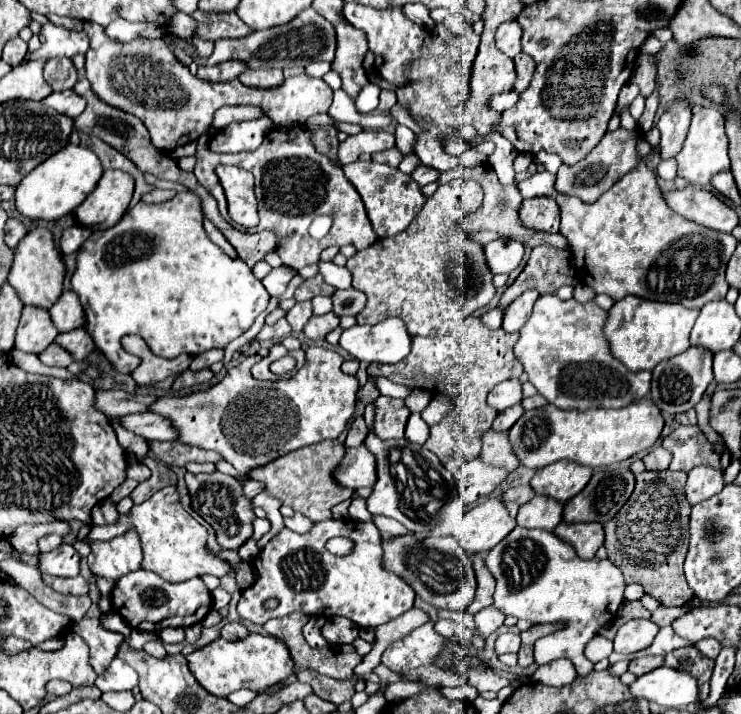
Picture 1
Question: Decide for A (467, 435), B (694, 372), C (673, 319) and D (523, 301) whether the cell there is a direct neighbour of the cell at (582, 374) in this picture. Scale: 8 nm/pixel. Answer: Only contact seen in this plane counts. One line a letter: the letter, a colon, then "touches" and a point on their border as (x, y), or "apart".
A: touches (515, 354)
B: touches (650, 383)
C: touches (614, 355)
D: touches (531, 313)

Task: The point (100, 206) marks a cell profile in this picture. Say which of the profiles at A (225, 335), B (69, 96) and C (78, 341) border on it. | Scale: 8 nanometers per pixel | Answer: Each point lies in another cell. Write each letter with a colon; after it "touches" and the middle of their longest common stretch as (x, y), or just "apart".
A: touches (112, 225)
B: apart
C: apart

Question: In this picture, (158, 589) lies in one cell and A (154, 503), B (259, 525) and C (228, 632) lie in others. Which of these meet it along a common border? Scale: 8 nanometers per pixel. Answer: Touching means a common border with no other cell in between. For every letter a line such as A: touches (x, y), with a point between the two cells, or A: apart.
A: touches (166, 579)
B: apart
C: apart

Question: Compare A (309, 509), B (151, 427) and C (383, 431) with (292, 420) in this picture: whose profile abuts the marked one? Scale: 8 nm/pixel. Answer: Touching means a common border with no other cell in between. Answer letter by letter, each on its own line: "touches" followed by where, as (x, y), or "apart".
A: touches (289, 452)
B: touches (169, 419)
C: apart

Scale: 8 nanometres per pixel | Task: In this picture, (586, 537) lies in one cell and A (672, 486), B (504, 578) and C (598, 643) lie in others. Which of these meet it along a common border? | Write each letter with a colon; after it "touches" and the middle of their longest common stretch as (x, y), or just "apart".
A: touches (604, 534)
B: touches (572, 546)
C: apart

